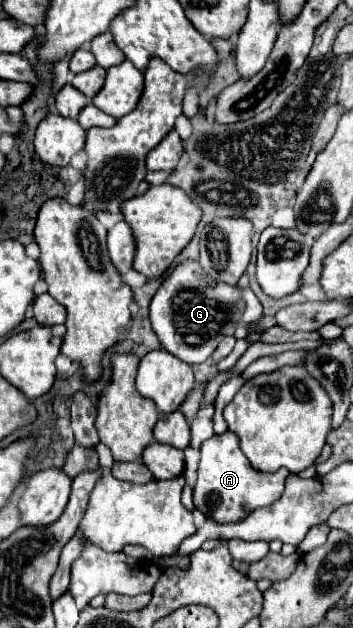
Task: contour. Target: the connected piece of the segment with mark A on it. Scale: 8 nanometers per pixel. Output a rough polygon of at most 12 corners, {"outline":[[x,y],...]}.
{"outline":[[234,432],[202,444],[194,506],[218,524],[274,504],[290,472],[258,472]]}

